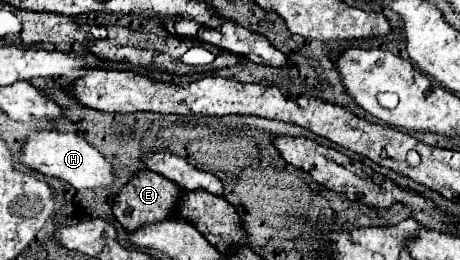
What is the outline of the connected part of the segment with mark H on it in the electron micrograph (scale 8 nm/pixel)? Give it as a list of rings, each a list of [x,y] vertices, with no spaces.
[[[34,132],[22,148],[22,162],[42,174],[56,176],[72,184],[76,190],[84,188],[108,188],[114,182],[114,168],[106,156],[90,146],[78,134],[62,134],[62,132]]]

